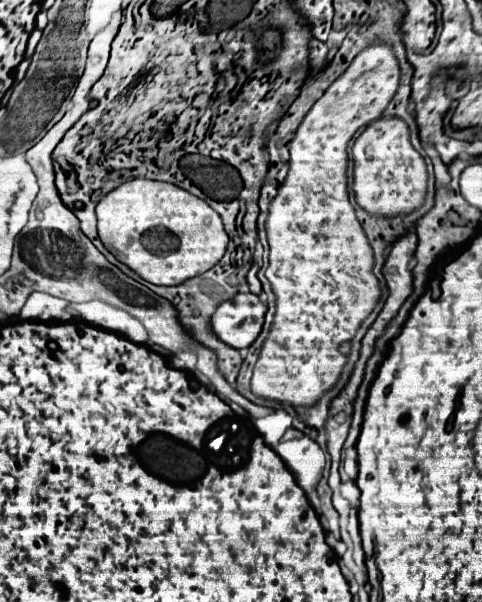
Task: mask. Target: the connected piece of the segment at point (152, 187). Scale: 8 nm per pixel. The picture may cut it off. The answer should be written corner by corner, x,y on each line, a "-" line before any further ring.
129,180
105,194
97,204
97,228
103,246
125,266
137,272
143,280
159,286
179,286
189,278
195,278
211,270
225,254
229,236
223,230
219,214
201,198
185,192
183,188
157,182
157,180

